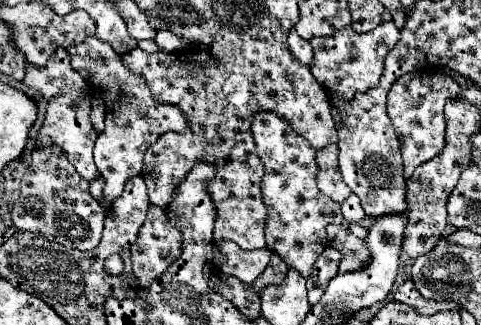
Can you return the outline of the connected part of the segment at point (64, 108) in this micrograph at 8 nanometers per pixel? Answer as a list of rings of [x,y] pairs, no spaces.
[[[55,50],[53,58],[49,58],[45,68],[27,66],[27,76],[23,80],[27,86],[43,92],[43,98],[47,100],[47,116],[43,122],[43,128],[37,136],[37,146],[49,146],[57,144],[67,154],[71,154],[71,164],[77,168],[77,172],[87,178],[95,180],[101,176],[93,164],[93,146],[97,140],[97,132],[91,124],[91,104],[93,104],[93,92],[89,92],[89,84],[77,74],[69,64],[69,54],[65,50]]]

